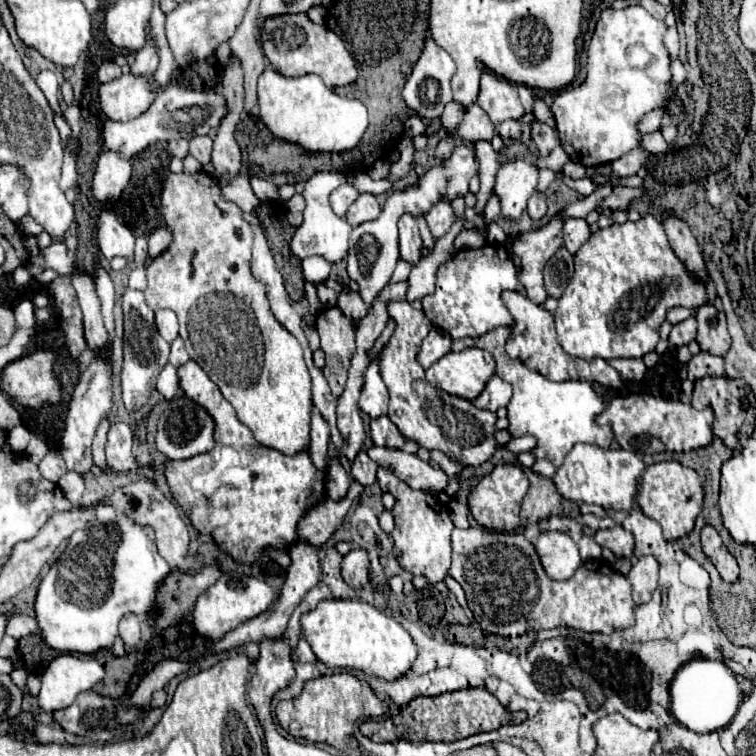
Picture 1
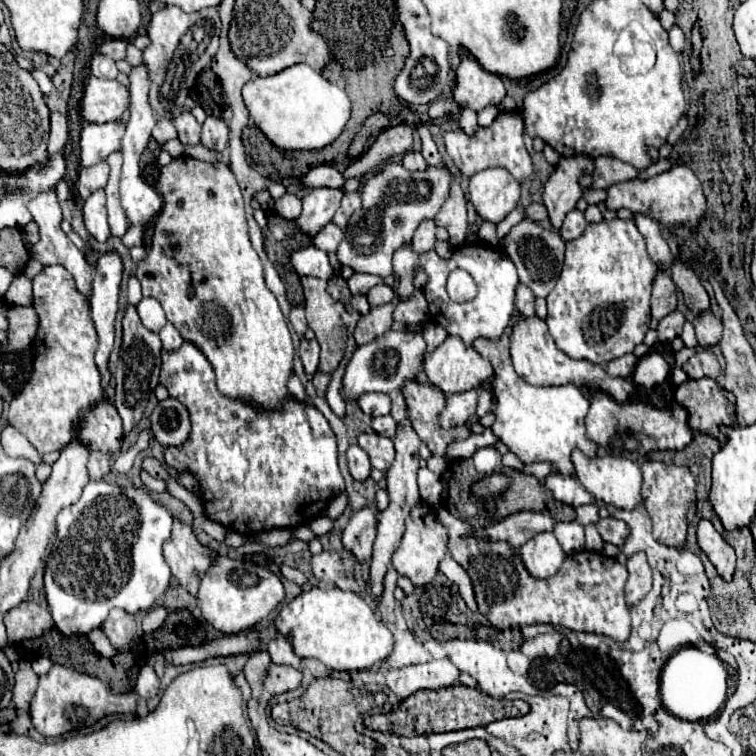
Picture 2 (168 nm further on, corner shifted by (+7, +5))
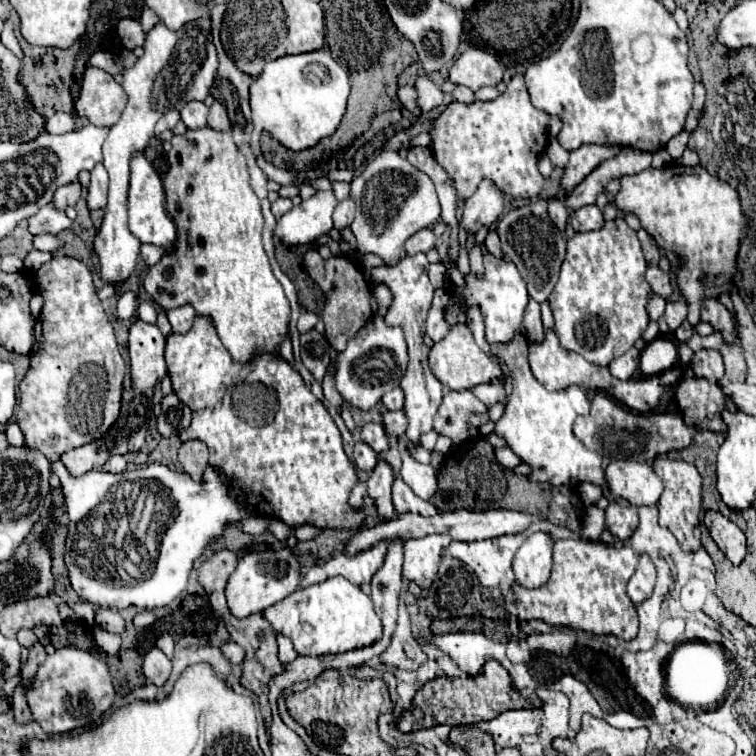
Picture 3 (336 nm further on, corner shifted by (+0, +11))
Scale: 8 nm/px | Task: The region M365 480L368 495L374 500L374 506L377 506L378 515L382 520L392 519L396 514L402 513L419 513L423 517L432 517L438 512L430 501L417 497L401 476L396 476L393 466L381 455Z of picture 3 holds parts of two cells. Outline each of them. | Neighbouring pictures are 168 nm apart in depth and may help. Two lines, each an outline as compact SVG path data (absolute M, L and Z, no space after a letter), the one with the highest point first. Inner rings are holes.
M379 455L377 465L365 479L368 495L374 500L374 506L377 506L378 515L382 520L389 520L396 516L392 502L392 486L395 478L393 466Z
M396 476L394 479L392 502L396 514L419 513L423 517L432 517L438 512L437 508L430 501L417 497L409 485L405 484L405 481L401 479L401 476Z

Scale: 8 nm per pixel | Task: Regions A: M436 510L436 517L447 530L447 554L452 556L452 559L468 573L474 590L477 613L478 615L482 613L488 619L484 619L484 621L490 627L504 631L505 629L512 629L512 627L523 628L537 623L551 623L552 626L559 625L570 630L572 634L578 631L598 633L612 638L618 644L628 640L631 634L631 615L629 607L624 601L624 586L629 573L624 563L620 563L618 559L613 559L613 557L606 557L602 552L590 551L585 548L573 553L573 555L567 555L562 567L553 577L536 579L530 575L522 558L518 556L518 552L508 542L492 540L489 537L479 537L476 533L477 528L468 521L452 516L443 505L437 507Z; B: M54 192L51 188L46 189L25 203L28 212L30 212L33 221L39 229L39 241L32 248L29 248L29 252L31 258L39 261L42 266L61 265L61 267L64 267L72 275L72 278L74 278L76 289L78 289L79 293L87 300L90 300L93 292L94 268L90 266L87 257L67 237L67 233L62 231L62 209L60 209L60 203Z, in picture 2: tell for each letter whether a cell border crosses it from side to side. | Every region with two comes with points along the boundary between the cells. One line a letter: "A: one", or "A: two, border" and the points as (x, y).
A: one
B: one

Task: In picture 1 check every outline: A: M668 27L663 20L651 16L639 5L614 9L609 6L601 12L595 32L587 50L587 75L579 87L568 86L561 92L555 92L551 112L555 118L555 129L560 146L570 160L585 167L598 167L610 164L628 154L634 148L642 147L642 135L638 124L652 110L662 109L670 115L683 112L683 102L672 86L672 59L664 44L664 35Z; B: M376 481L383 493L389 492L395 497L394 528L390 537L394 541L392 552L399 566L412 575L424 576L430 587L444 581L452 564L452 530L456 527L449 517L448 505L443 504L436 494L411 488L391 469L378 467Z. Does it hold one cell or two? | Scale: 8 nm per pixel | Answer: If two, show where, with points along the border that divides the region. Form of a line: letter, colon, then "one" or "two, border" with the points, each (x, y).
A: one
B: one

